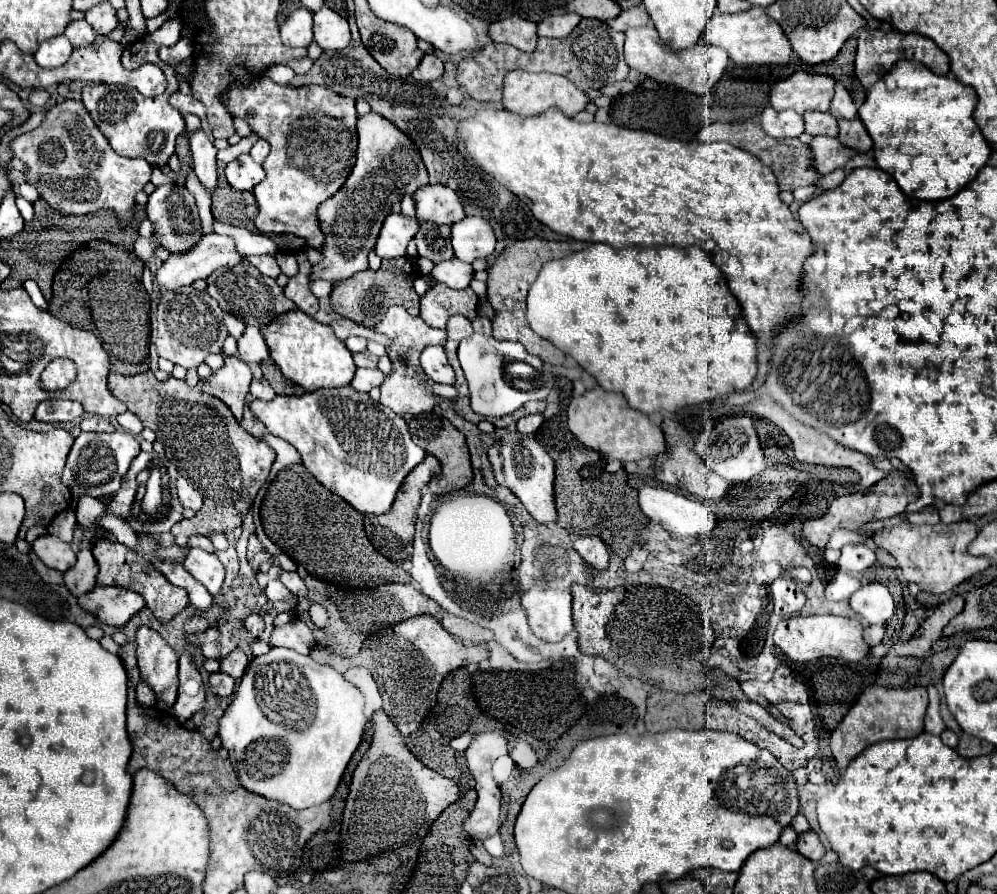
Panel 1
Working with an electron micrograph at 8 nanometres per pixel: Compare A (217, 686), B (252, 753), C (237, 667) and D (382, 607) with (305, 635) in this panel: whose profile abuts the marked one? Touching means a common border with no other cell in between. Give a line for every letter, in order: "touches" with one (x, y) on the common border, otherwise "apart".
A: apart
B: touches (291, 649)
C: apart
D: touches (303, 621)

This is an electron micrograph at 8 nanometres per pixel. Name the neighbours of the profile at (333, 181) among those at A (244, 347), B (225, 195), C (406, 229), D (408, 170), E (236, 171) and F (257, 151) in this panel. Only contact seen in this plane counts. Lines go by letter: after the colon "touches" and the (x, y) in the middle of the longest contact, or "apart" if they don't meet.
A: apart
B: touches (257, 212)
C: apart
D: touches (340, 187)
E: touches (262, 179)
F: touches (269, 148)

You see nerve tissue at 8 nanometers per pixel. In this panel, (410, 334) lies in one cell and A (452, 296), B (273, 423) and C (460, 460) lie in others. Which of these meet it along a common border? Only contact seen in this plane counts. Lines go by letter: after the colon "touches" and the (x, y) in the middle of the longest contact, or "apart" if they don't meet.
A: touches (429, 325)
B: touches (390, 408)
C: touches (422, 413)

